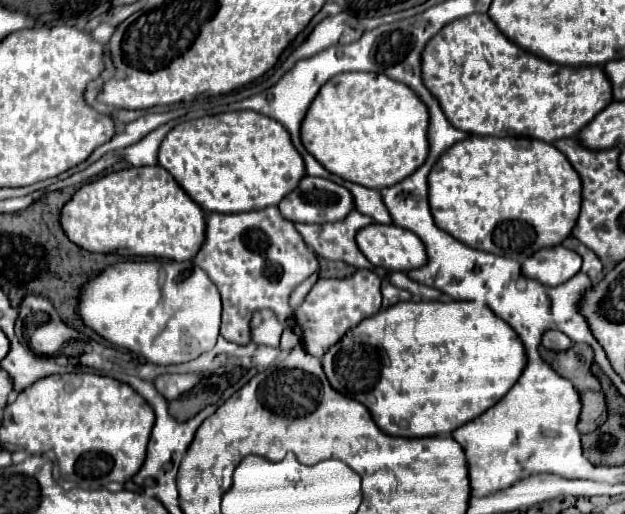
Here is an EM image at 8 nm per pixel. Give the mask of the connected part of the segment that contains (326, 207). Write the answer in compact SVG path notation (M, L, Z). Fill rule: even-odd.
M305 175L299 187L279 203L279 209L293 223L333 223L345 219L355 203L351 203L351 193L345 187Z

